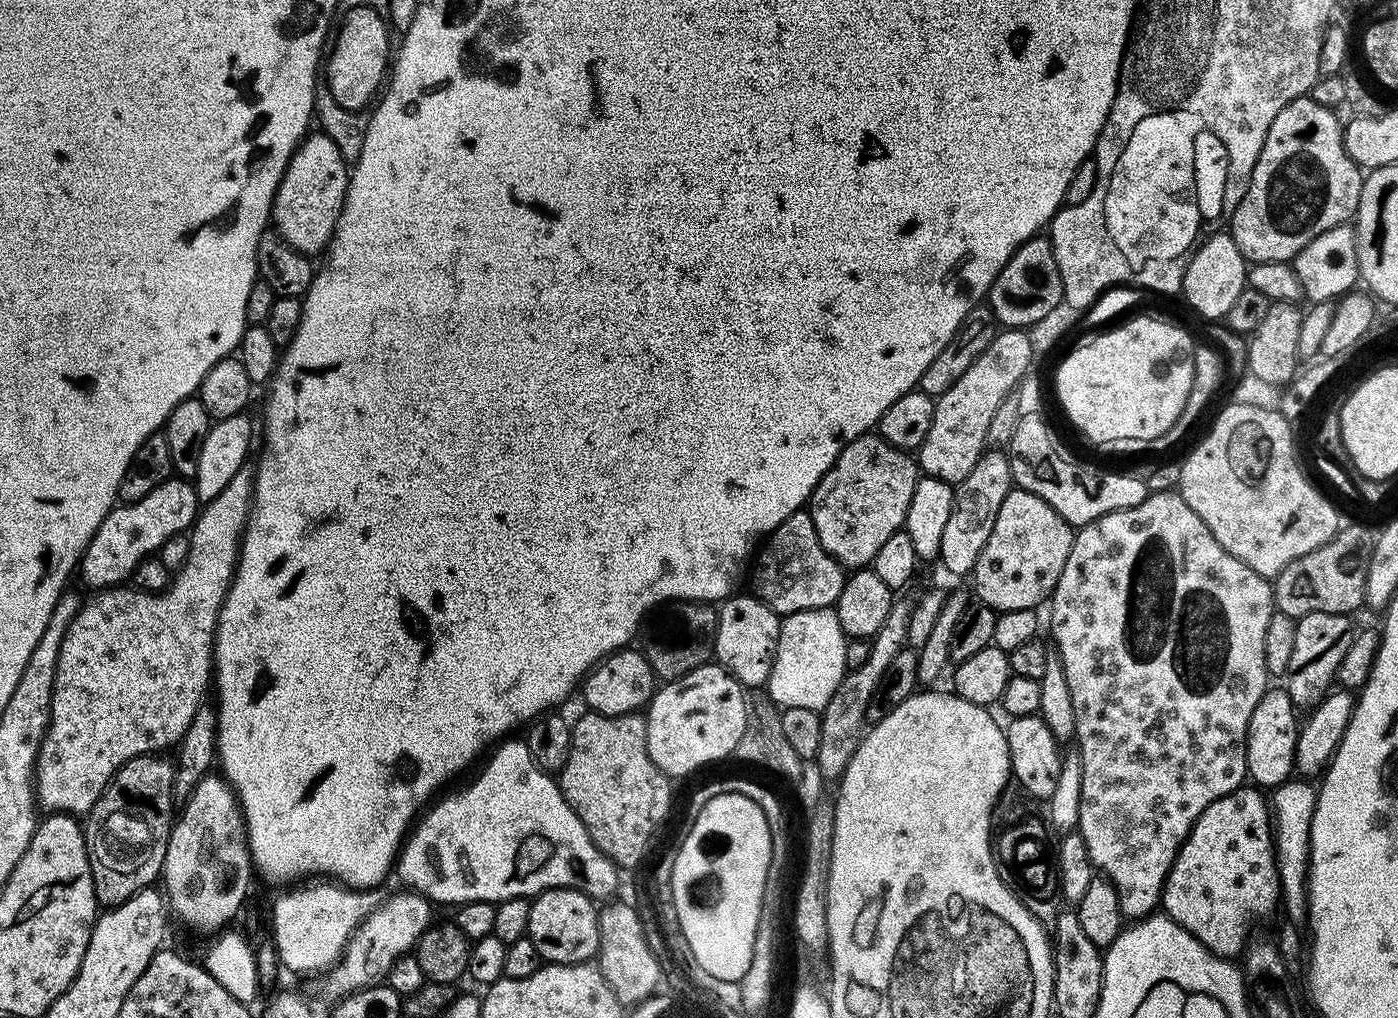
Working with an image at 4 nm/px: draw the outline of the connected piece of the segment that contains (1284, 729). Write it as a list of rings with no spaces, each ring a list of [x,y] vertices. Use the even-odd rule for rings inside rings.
[[[1269,687],[1262,698],[1258,698],[1258,706],[1254,706],[1254,714],[1250,714],[1250,726],[1246,734],[1247,779],[1253,785],[1271,790],[1287,782],[1293,775],[1296,767],[1296,743],[1301,726],[1296,715],[1298,709],[1290,698],[1287,687]]]

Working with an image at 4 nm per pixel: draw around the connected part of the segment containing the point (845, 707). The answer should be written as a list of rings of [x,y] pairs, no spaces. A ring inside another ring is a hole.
[[[895,599],[890,614],[878,634],[871,640],[870,657],[856,669],[849,669],[835,691],[834,697],[821,711],[822,722],[821,745],[815,758],[821,776],[826,780],[837,781],[845,772],[850,758],[856,753],[866,724],[868,704],[879,691],[882,674],[894,655],[901,651],[907,643],[909,616],[912,604],[909,601]]]

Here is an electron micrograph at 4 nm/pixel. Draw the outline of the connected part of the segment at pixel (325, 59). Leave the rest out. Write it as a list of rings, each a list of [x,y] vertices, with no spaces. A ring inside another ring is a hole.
[[[357,5],[350,7],[339,6],[328,30],[328,39],[324,43],[322,61],[320,63],[320,80],[323,87],[331,94],[333,104],[341,112],[349,115],[361,115],[368,122],[374,118],[374,110],[380,104],[385,88],[388,87],[390,69],[394,63],[394,29],[391,22],[390,6],[385,8],[376,5]]]

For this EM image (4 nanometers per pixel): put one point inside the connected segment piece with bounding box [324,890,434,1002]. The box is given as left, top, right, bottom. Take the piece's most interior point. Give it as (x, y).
(392, 930)

